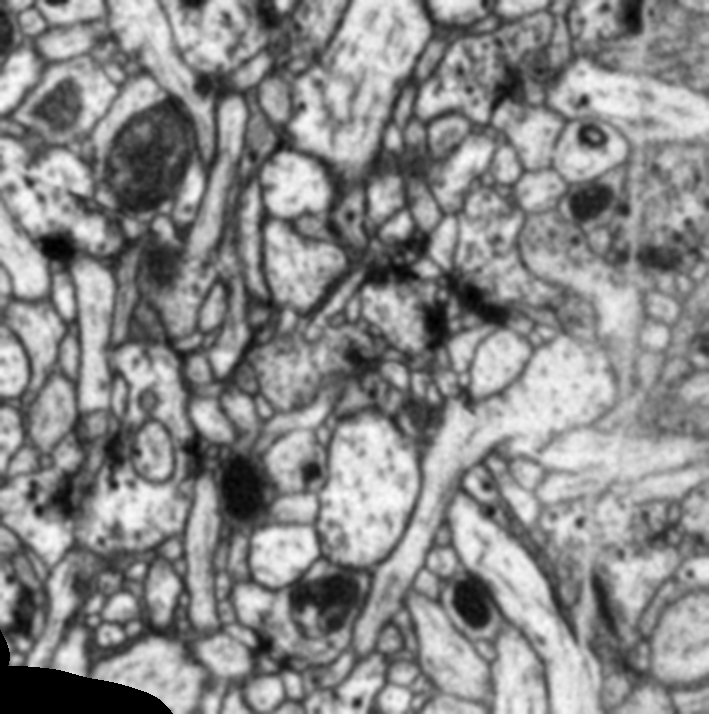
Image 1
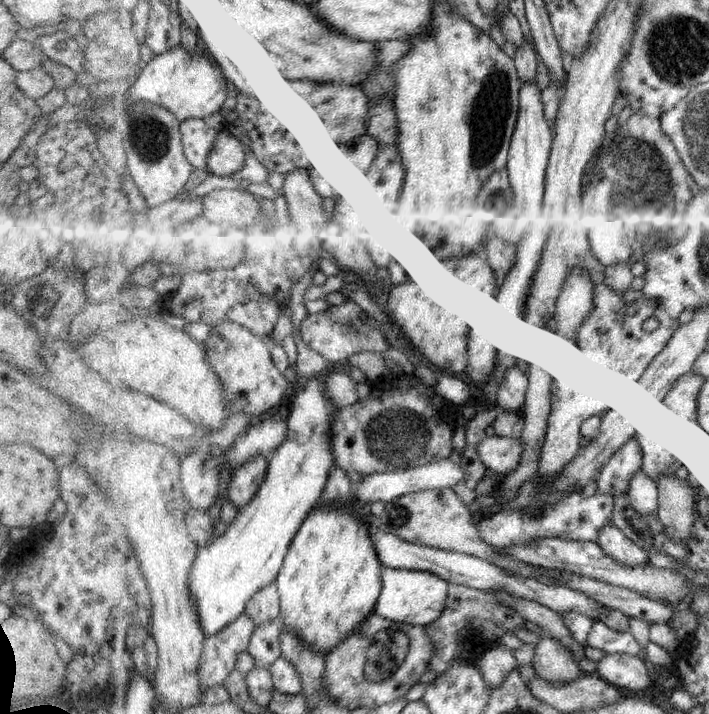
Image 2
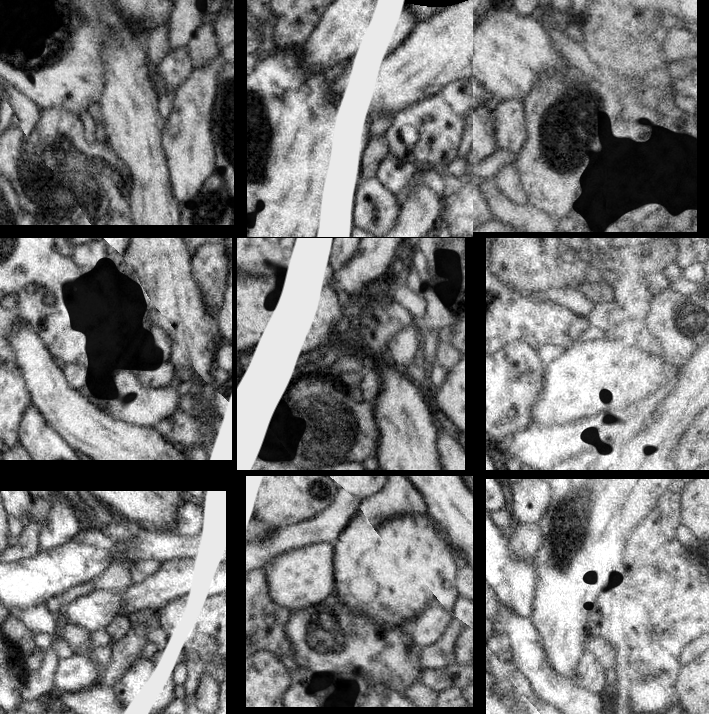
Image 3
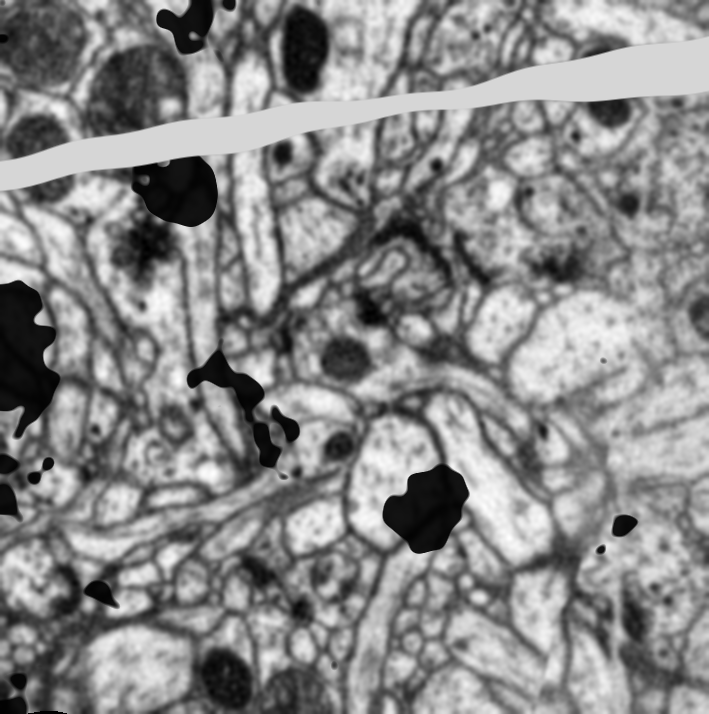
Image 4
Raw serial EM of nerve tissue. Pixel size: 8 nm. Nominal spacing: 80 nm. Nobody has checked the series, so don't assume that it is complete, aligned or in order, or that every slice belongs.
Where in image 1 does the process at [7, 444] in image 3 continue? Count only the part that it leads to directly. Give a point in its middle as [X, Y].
[35, 325]

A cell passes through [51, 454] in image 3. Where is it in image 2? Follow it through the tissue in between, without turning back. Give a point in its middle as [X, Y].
[614, 482]

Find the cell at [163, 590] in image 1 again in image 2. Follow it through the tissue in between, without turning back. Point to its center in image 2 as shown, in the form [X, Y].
[555, 663]

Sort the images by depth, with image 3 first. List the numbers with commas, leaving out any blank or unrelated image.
3, 2, 4, 1

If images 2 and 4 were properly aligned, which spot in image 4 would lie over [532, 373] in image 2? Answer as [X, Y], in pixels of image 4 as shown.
[210, 283]

